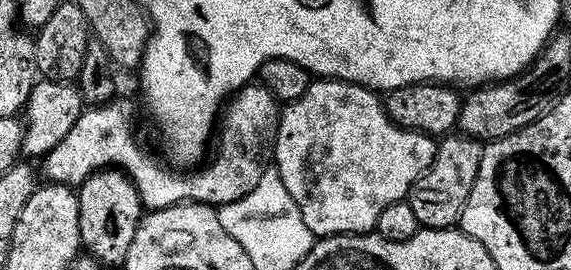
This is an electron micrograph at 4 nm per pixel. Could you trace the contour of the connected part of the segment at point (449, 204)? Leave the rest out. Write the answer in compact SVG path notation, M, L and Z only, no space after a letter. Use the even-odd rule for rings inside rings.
M449 134L437 145L437 153L421 179L413 183L409 191L408 201L411 210L415 210L415 218L419 218L422 228L451 228L460 221L461 211L471 194L471 186L475 186L475 174L479 174L482 141L474 140L472 136L464 134Z

